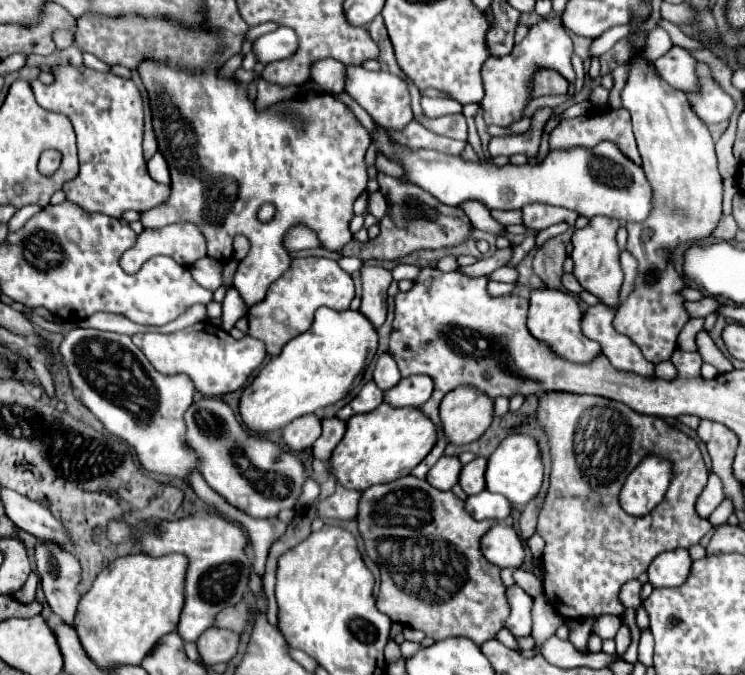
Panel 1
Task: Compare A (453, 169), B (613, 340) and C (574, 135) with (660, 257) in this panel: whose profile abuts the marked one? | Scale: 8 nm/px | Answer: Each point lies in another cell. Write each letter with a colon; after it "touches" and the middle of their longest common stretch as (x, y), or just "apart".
A: touches (651, 197)
B: touches (630, 339)
C: touches (633, 134)

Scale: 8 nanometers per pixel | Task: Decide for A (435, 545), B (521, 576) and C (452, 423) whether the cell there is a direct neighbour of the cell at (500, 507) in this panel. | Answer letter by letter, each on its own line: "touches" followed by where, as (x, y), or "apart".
A: touches (478, 519)
B: apart
C: apart

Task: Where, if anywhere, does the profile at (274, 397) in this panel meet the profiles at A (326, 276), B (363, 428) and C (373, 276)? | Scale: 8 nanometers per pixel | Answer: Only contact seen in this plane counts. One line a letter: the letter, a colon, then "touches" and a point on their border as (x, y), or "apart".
A: touches (309, 326)
B: apart
C: touches (368, 318)

